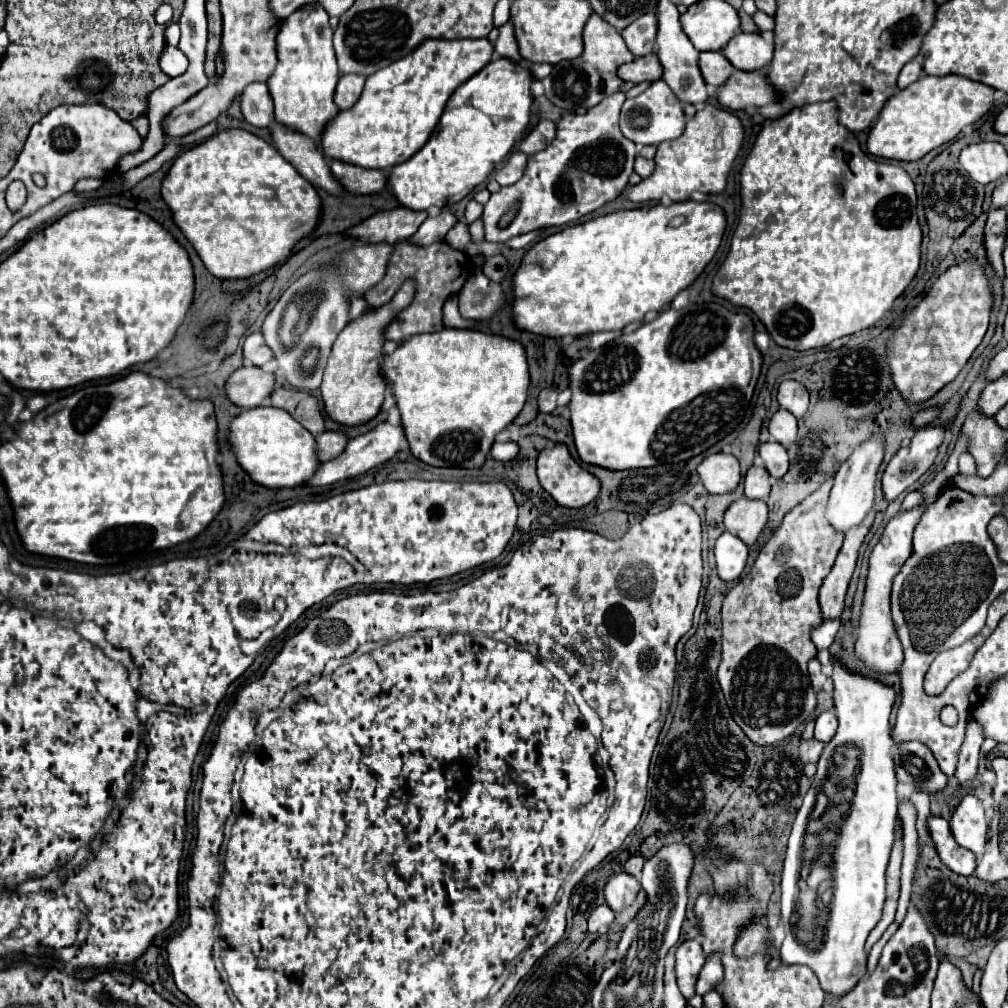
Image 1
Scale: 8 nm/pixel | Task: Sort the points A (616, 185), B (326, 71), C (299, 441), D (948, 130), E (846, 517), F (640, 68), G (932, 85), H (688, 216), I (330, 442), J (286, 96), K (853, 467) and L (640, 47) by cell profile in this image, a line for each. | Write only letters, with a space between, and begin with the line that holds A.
A
B J
C
D G
E K
F
H
I
L

